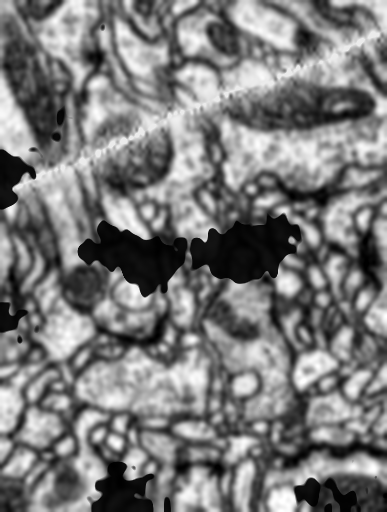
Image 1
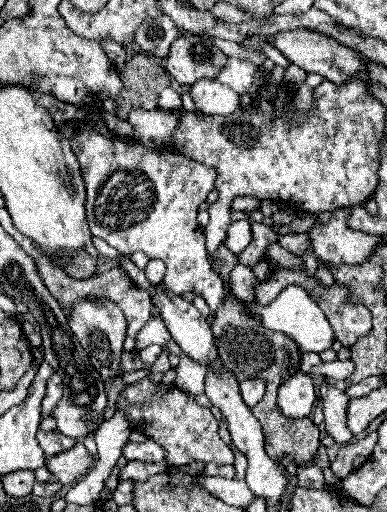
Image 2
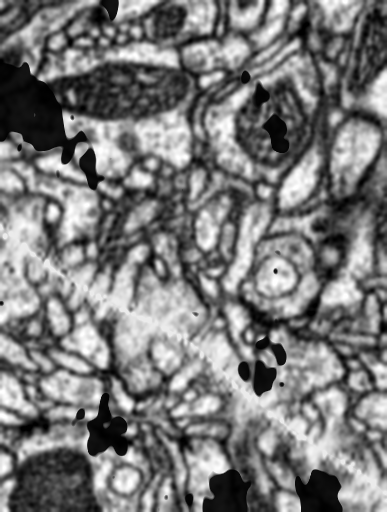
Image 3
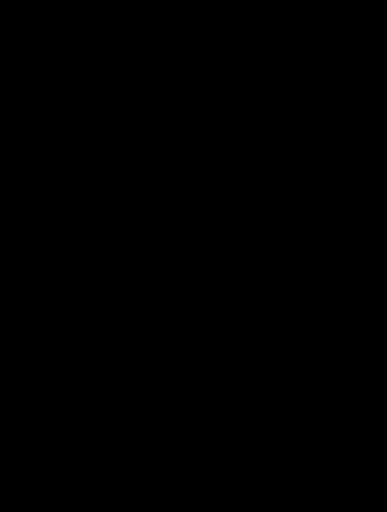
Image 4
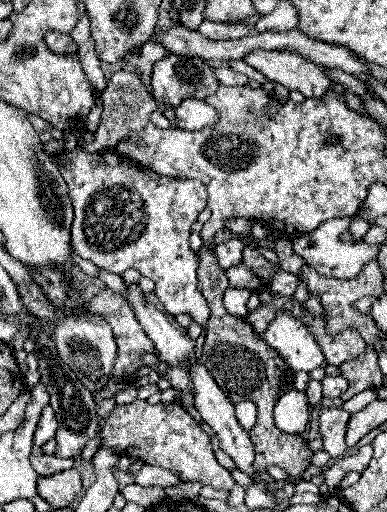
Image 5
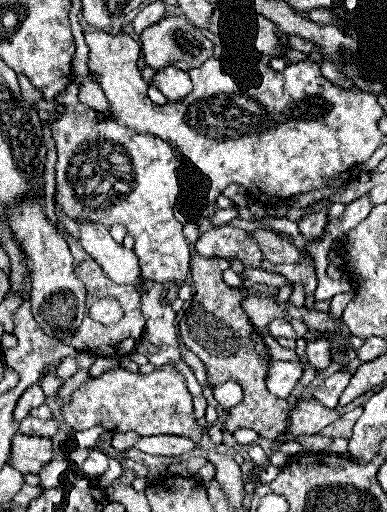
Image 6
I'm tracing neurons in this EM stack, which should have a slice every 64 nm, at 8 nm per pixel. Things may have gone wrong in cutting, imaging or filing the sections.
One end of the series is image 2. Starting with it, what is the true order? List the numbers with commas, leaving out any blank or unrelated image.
2, 5, 6, 1, 3

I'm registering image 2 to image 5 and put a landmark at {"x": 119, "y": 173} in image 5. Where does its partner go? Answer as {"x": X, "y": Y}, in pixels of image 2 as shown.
{"x": 132, "y": 150}

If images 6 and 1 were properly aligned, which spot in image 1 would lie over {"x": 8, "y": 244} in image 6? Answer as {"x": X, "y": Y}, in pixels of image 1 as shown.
{"x": 38, "y": 219}

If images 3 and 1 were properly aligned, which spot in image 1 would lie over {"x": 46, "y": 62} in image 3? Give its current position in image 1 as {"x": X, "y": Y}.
{"x": 363, "y": 72}

